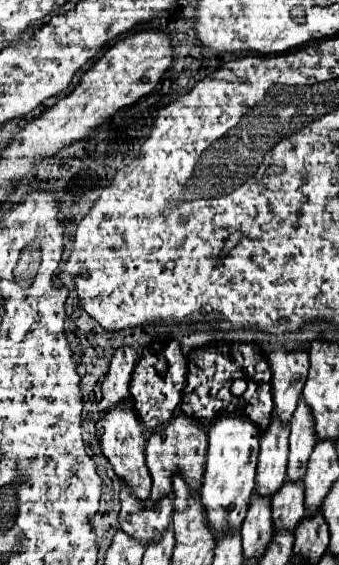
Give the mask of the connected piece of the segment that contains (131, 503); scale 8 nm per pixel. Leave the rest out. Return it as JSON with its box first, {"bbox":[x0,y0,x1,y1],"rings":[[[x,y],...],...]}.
{"bbox":[119,488,173,544],"rings":[[[121,488],[121,512],[119,512],[119,528],[139,542],[147,544],[163,534],[169,526],[173,514],[173,502],[169,496],[163,496],[153,506],[145,506],[127,490]]]}

